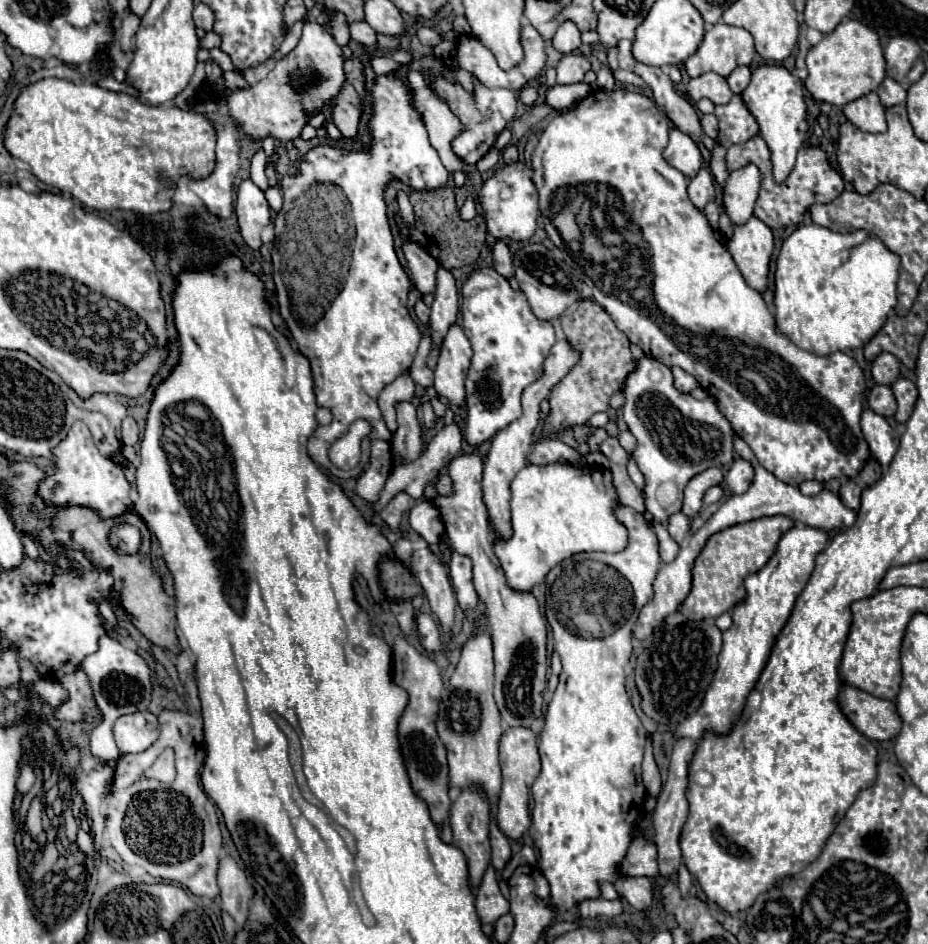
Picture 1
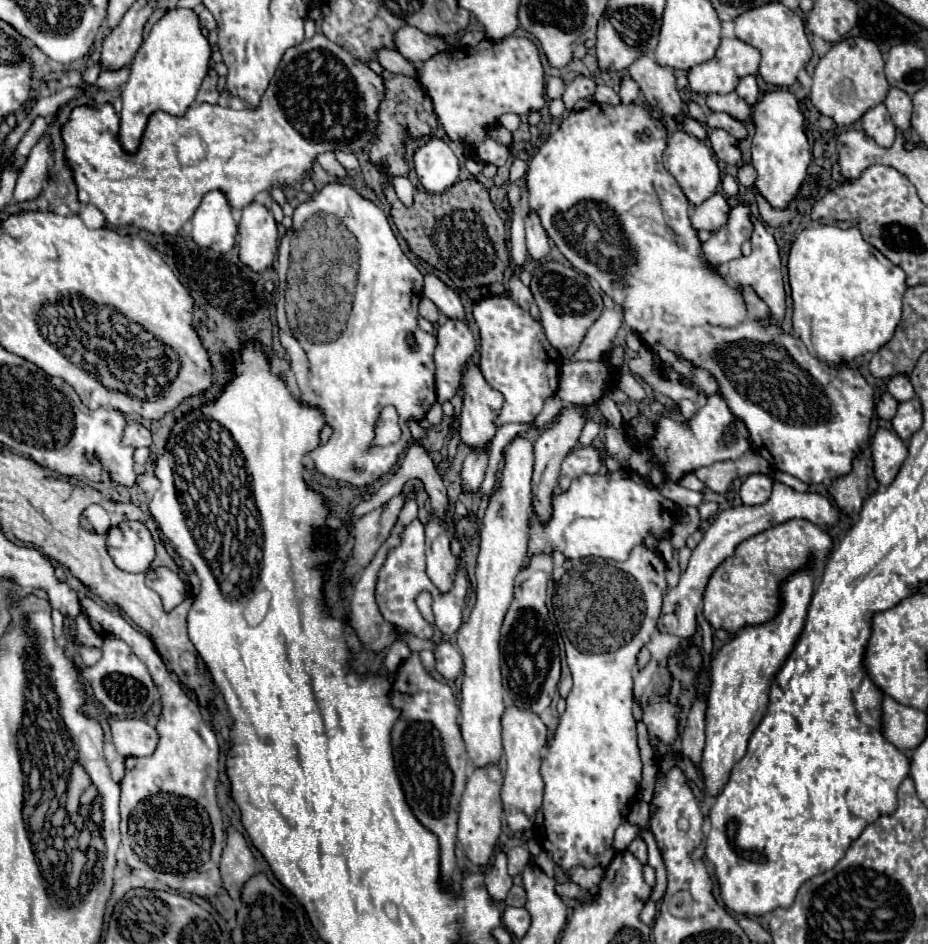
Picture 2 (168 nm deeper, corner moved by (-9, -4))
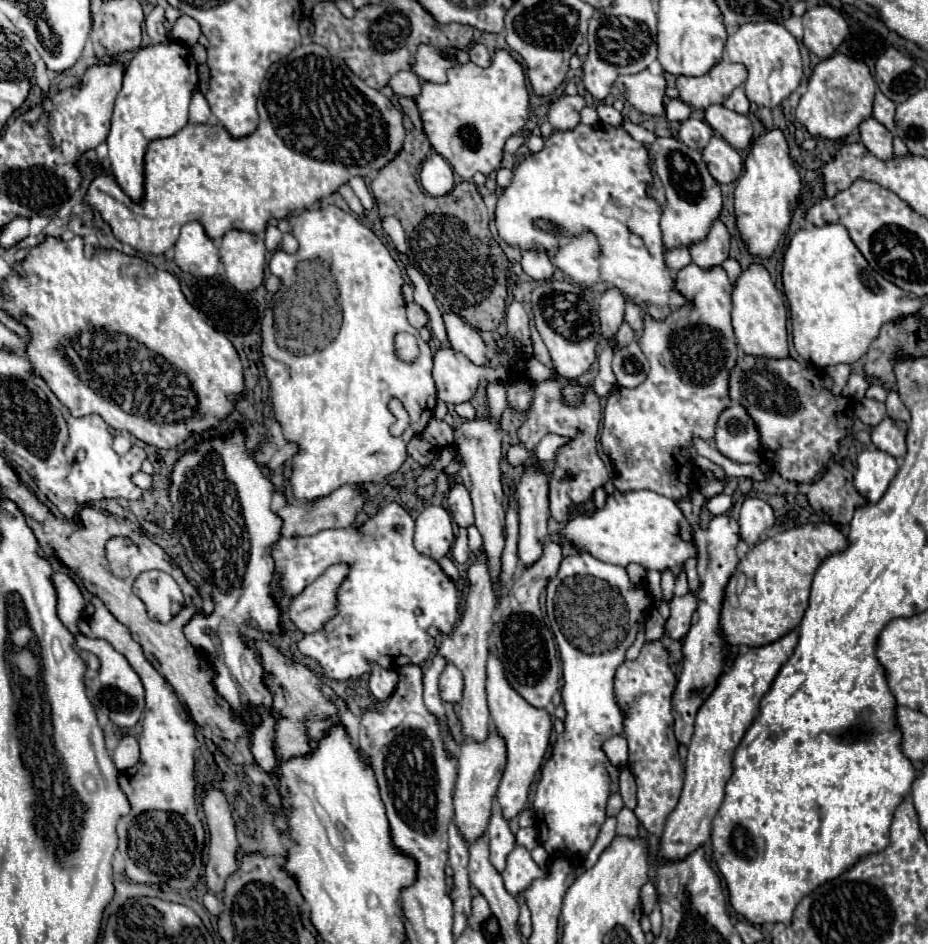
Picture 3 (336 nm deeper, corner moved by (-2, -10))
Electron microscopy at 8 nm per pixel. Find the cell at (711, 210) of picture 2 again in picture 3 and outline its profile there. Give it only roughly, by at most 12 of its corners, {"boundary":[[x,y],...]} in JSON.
{"boundary":[[719,218],[709,236],[691,244],[693,262],[701,268],[729,256],[729,232]]}

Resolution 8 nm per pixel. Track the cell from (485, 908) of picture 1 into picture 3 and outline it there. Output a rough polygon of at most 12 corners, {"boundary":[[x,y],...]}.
{"boundary":[[501,812],[491,816],[489,860],[497,872],[505,868],[515,836]]}

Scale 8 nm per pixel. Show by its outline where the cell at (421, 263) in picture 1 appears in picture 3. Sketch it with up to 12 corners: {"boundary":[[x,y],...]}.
{"boundary":[[451,312],[443,314],[449,344],[473,364],[487,364],[477,330]]}

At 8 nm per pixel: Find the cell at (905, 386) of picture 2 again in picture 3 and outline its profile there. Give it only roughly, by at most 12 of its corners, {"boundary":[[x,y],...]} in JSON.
{"boundary":[[889,392],[887,416],[909,422],[909,410],[897,392]]}

